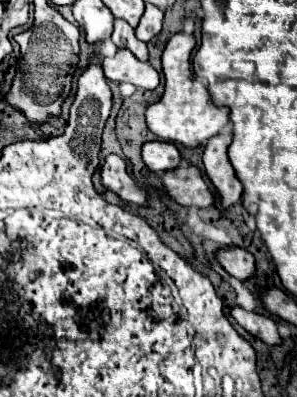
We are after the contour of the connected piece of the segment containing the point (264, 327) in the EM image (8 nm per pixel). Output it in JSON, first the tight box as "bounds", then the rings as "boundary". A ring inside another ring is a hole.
{"bounds":[231,306,281,346],"boundary":[[[239,306],[231,308],[231,316],[241,328],[245,328],[249,334],[263,340],[265,344],[273,346],[273,344],[281,342],[281,336],[277,332],[277,324],[269,316],[259,314],[259,312],[247,312],[247,310],[239,308]]]}

